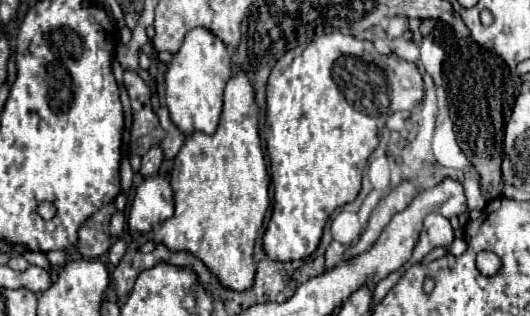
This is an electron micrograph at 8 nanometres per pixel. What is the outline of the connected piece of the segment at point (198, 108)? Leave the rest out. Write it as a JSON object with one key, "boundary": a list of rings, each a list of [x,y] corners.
{"boundary":[[[205,27],[191,29],[183,39],[181,49],[173,55],[165,75],[165,103],[173,123],[177,123],[185,135],[191,135],[193,131],[211,135],[217,129],[223,111],[223,89],[229,77],[231,55],[227,45]]]}

